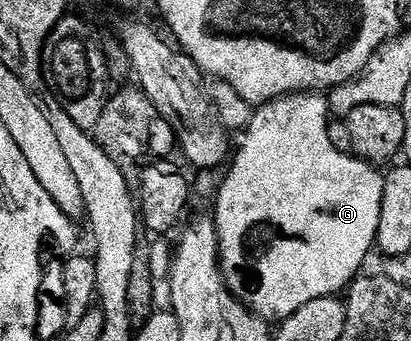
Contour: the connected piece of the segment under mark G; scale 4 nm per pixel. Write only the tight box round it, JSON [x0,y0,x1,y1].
[213,92,384,324]

